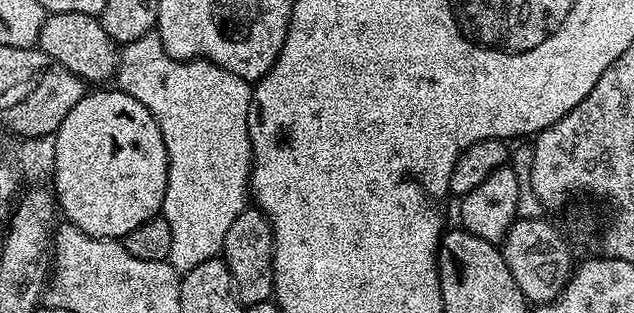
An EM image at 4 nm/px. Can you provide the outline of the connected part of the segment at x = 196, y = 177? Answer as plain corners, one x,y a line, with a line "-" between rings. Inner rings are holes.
156,34
143,36
134,42
123,45
119,49
119,53
120,63
116,66
116,75
114,77
116,82
120,82
118,84
119,91
130,94
130,98
138,98
138,102
142,102
142,106
146,106
146,110
150,110
150,114
154,114
154,118
162,130
162,138
166,142
168,185
164,195
162,215
166,222
170,222
170,234
174,237
170,242
170,254
168,255
167,263
171,264
177,273
183,274
194,270
194,266
202,266
202,262
217,259
223,253
226,230
230,230
234,218
238,218
238,214
242,214
249,203
250,181
252,178
252,143
250,142
250,130
248,129
248,115
252,105
253,85
247,80
238,78
238,74
230,74
230,70
222,70
222,66
212,64
208,60
175,60
173,56
168,56
164,52
164,46
159,35

